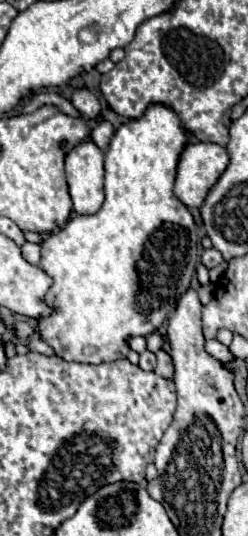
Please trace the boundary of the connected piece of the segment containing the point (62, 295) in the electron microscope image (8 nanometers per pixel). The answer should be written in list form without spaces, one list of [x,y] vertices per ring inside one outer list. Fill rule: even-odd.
[[[152,105],[148,107],[148,111],[140,117],[140,119],[132,119],[130,123],[124,123],[120,125],[120,129],[114,133],[110,145],[108,145],[108,151],[105,153],[104,160],[104,205],[100,207],[98,213],[94,215],[76,215],[72,217],[64,229],[60,229],[58,233],[50,235],[40,247],[42,247],[42,259],[38,263],[38,267],[42,271],[46,271],[50,277],[52,277],[52,287],[48,289],[44,301],[52,307],[52,315],[48,317],[40,317],[38,319],[38,335],[42,341],[46,341],[54,353],[58,357],[62,357],[64,361],[76,361],[76,363],[92,363],[92,365],[98,365],[98,363],[110,363],[110,361],[118,361],[118,359],[124,359],[130,351],[128,347],[128,339],[130,337],[136,337],[136,335],[150,335],[154,333],[156,329],[162,327],[162,323],[166,321],[170,309],[176,307],[176,301],[180,299],[180,295],[190,287],[190,281],[196,273],[196,263],[198,263],[198,237],[196,237],[196,225],[194,225],[194,219],[190,215],[190,211],[184,207],[184,203],[180,203],[180,199],[174,197],[172,193],[172,187],[174,187],[174,177],[176,177],[176,165],[178,165],[178,157],[180,157],[180,151],[184,149],[188,141],[188,133],[182,129],[180,125],[180,119],[178,115],[170,109],[170,107],[164,107],[164,105]]]

